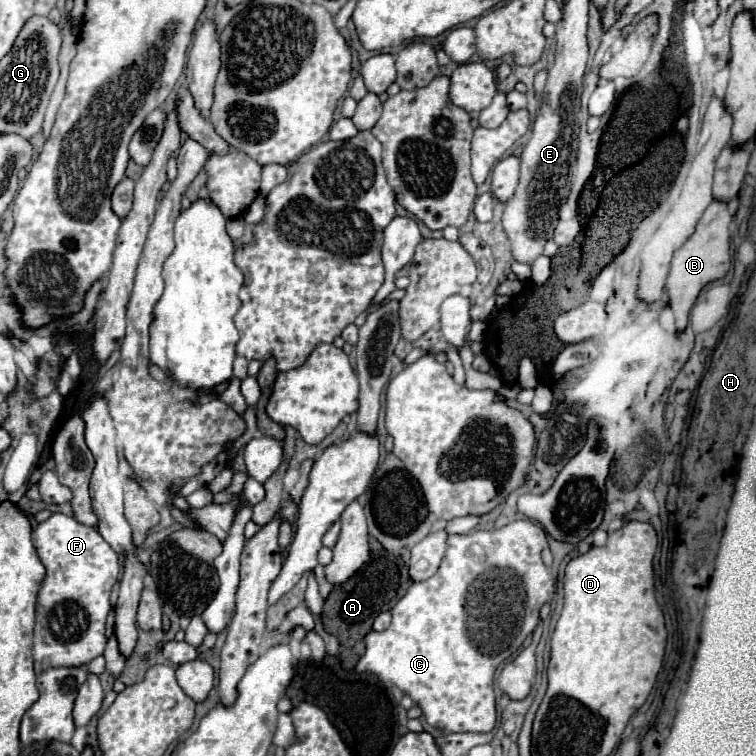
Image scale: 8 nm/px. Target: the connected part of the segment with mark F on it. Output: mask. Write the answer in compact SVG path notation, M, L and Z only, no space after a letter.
M52 514L46 522L40 522L32 532L32 542L40 562L46 568L44 584L36 602L36 628L34 628L34 664L38 670L52 666L86 666L92 658L100 656L106 648L104 622L110 610L110 590L120 578L118 554L112 546L90 526L82 526L72 516Z

